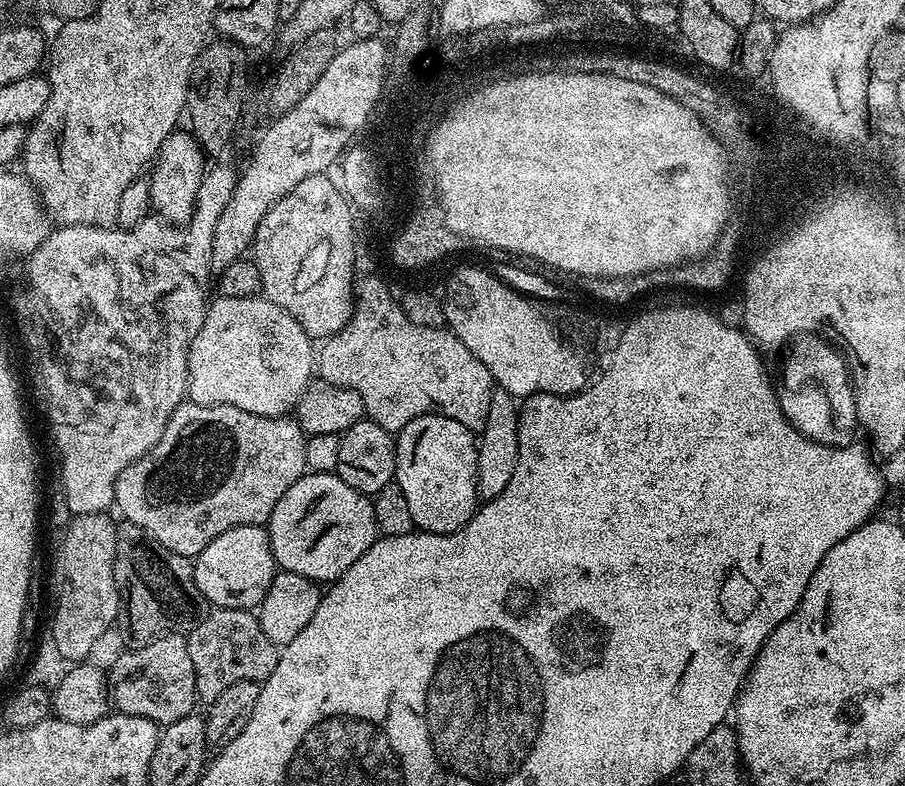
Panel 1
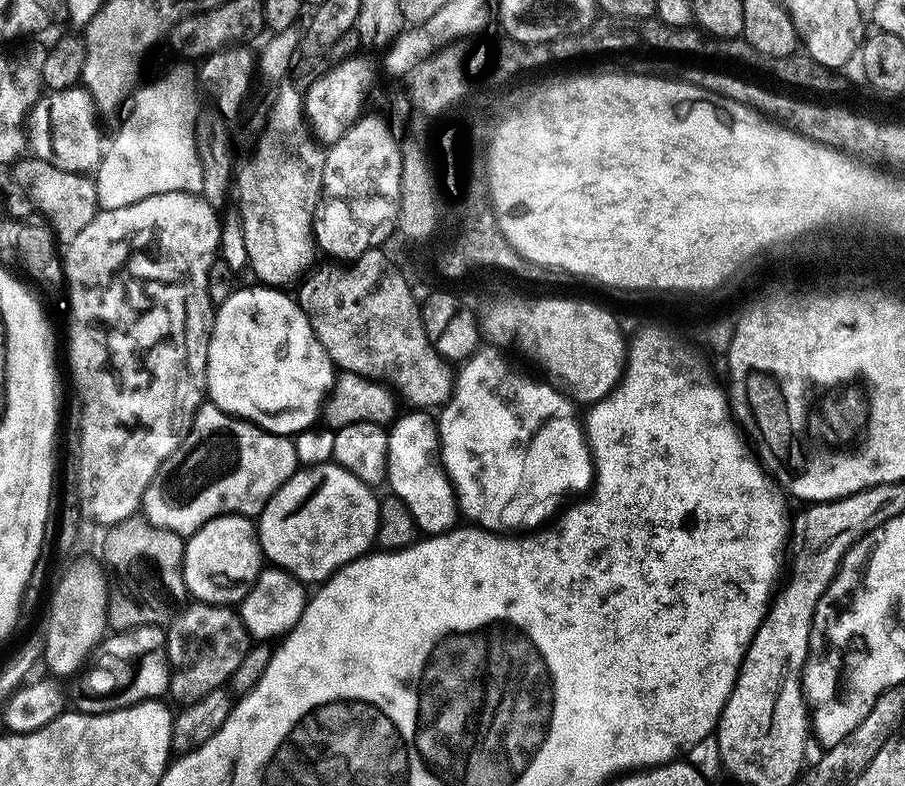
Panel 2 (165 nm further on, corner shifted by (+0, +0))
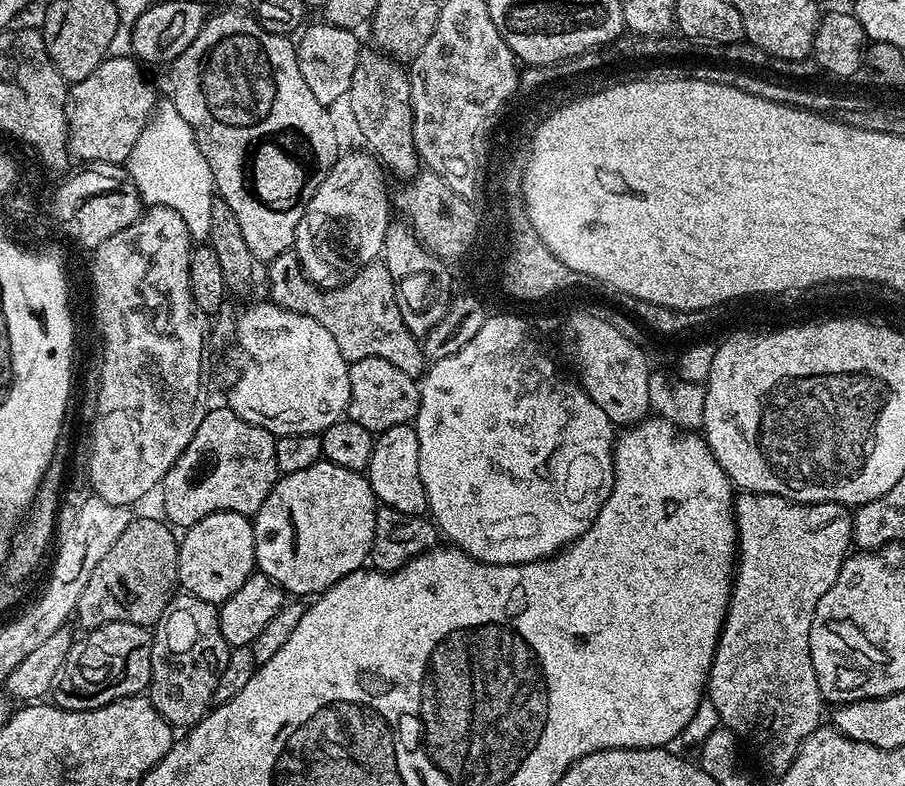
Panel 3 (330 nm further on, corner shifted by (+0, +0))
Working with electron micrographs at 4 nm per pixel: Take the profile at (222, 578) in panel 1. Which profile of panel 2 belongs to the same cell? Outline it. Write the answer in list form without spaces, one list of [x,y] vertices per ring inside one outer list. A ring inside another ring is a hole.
[[[246,516],[214,518],[206,522],[206,526],[202,526],[192,536],[187,537],[184,545],[184,581],[188,587],[188,595],[193,601],[201,604],[239,605],[254,586],[254,582],[260,577],[265,564],[266,561],[260,551],[257,525]]]

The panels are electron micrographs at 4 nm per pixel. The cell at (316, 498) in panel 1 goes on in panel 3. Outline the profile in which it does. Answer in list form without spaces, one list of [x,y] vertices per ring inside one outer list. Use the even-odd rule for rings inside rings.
[[[320,459],[314,466],[306,466],[306,470],[298,470],[298,474],[281,475],[252,520],[256,568],[285,593],[292,595],[293,592],[296,595],[293,597],[312,598],[325,592],[346,578],[346,574],[361,571],[369,563],[377,507],[378,501],[368,484],[367,475],[351,472],[326,459]]]

